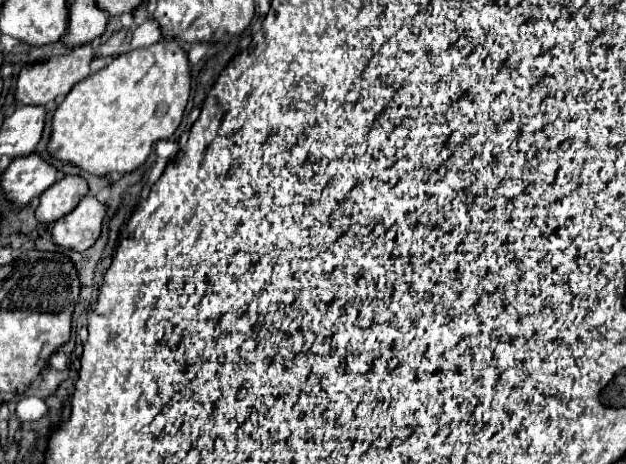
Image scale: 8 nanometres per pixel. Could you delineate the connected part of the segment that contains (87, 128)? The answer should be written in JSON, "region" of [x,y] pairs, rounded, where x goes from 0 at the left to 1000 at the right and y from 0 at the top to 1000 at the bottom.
{"region":[[[257,84],[241,101],[212,106],[200,119],[184,123],[161,153],[136,166],[107,200],[101,222],[85,244],[78,330],[85,330],[85,338],[104,351],[120,351],[149,377],[174,377],[181,369],[209,373],[232,351],[251,304],[276,295],[299,231],[302,200],[305,140],[299,127],[299,110],[283,88]]]}

